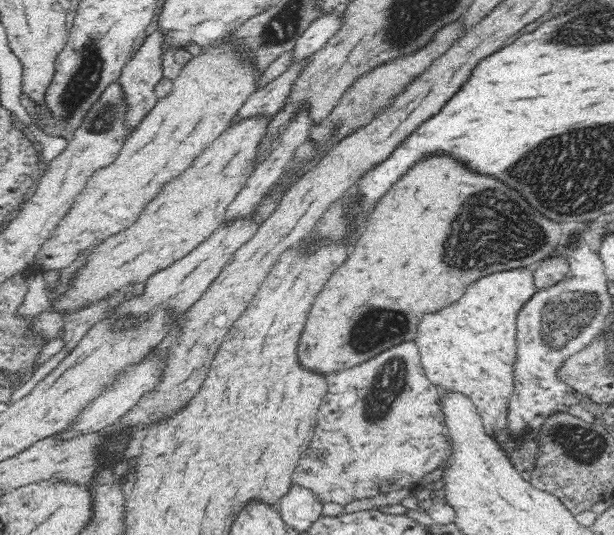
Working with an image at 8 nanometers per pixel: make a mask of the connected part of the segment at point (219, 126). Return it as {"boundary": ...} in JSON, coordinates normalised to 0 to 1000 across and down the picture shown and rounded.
{"boundary":[[[363,77],[332,86],[334,99],[327,107],[316,107],[282,151],[279,174],[257,185],[254,198],[241,209],[241,217],[233,221],[202,264],[199,277],[189,290],[187,301],[176,310],[168,310],[155,318],[153,325],[143,333],[137,355],[124,366],[117,389],[111,400],[98,411],[98,419],[85,430],[85,445],[78,445],[65,467],[55,479],[55,497],[65,505],[98,505],[114,497],[117,490],[127,486],[130,475],[137,475],[147,460],[156,460],[160,452],[173,449],[176,441],[186,441],[199,430],[215,422],[230,402],[235,385],[254,370],[259,351],[287,327],[292,327],[331,280],[352,262],[371,239],[375,222],[397,189],[414,172],[410,157],[423,146],[412,131],[412,123],[394,112],[381,112],[383,93],[376,82],[363,82]]]}

